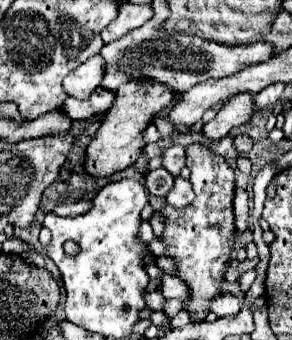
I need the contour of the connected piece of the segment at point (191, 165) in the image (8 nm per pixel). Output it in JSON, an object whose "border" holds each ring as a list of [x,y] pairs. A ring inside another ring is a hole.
{"border":[[[191,144],[191,146],[187,146],[187,162],[185,162],[185,166],[191,170],[191,178],[189,178],[189,182],[191,182],[191,186],[193,186],[193,192],[195,192],[195,200],[193,200],[193,204],[189,204],[189,208],[173,208],[173,206],[169,206],[169,204],[163,204],[161,206],[161,212],[157,210],[157,214],[161,216],[161,220],[163,220],[163,224],[165,224],[165,230],[163,230],[163,246],[165,246],[165,256],[169,256],[169,258],[173,258],[173,264],[175,264],[175,276],[179,278],[179,280],[183,280],[185,282],[185,286],[189,288],[189,300],[183,300],[183,310],[187,310],[189,312],[189,316],[191,316],[191,322],[203,322],[205,320],[205,316],[209,314],[209,302],[215,298],[215,296],[219,296],[219,288],[221,288],[221,282],[223,282],[223,276],[225,276],[225,272],[227,272],[227,262],[231,260],[231,250],[233,250],[233,244],[235,244],[235,220],[233,220],[233,192],[235,192],[235,170],[233,168],[229,168],[229,164],[225,162],[225,158],[223,160],[211,160],[211,156],[213,156],[213,152],[207,148],[207,146],[203,146],[203,144]]]}

